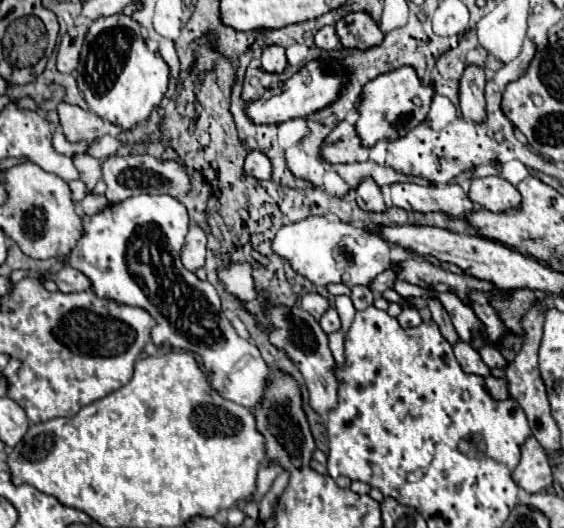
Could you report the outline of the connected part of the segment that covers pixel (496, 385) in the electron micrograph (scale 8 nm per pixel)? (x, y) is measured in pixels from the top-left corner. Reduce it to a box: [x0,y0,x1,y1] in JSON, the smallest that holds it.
[484,376,508,400]

